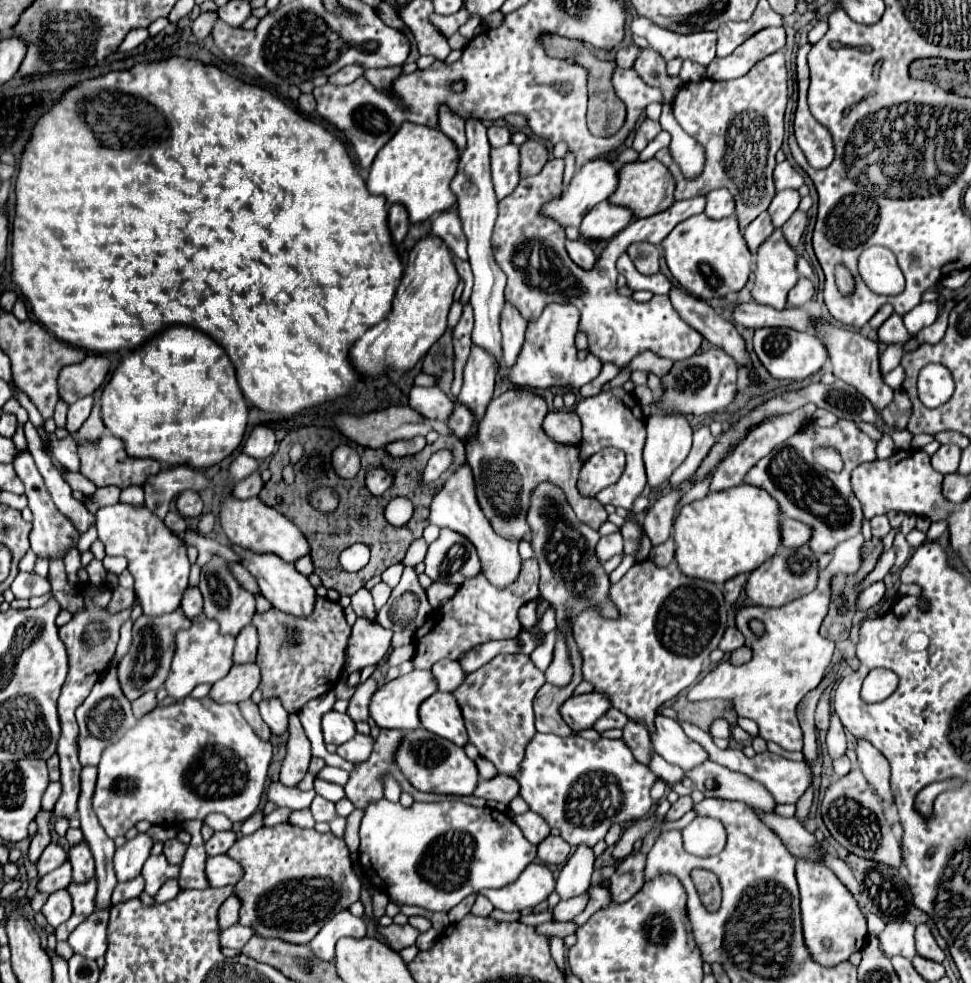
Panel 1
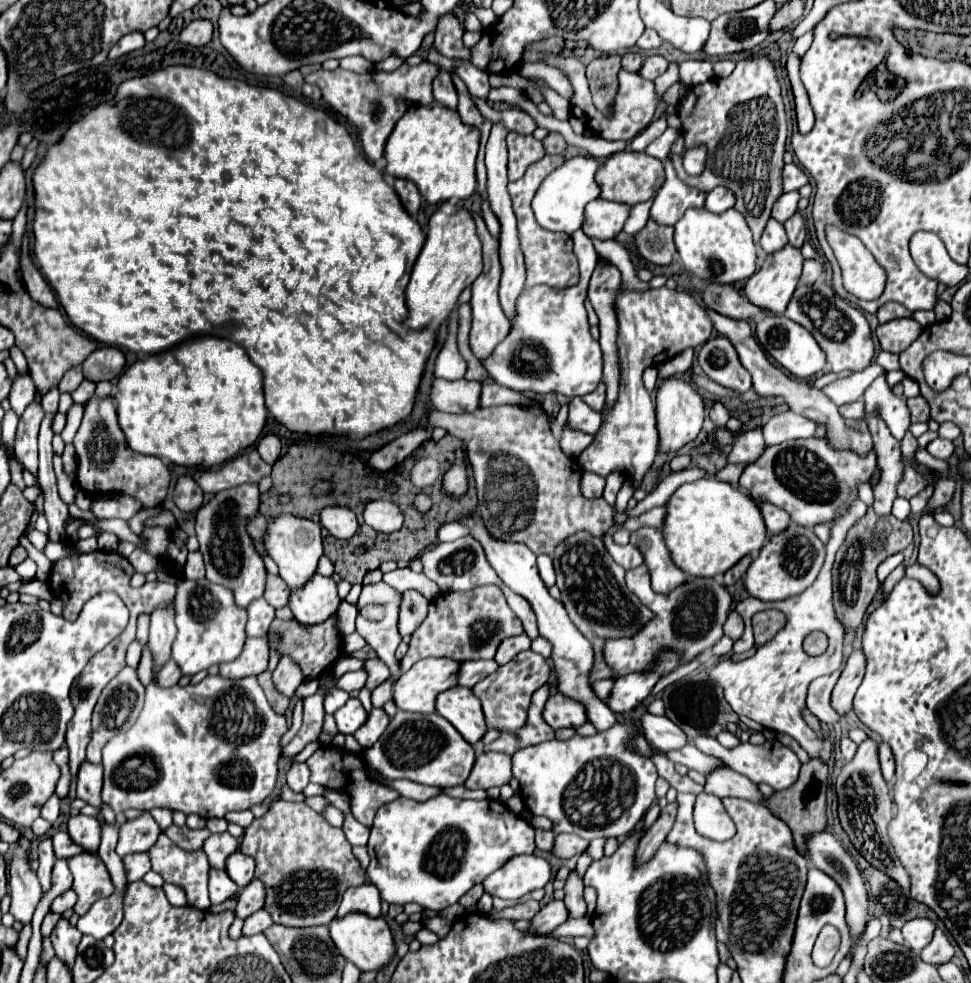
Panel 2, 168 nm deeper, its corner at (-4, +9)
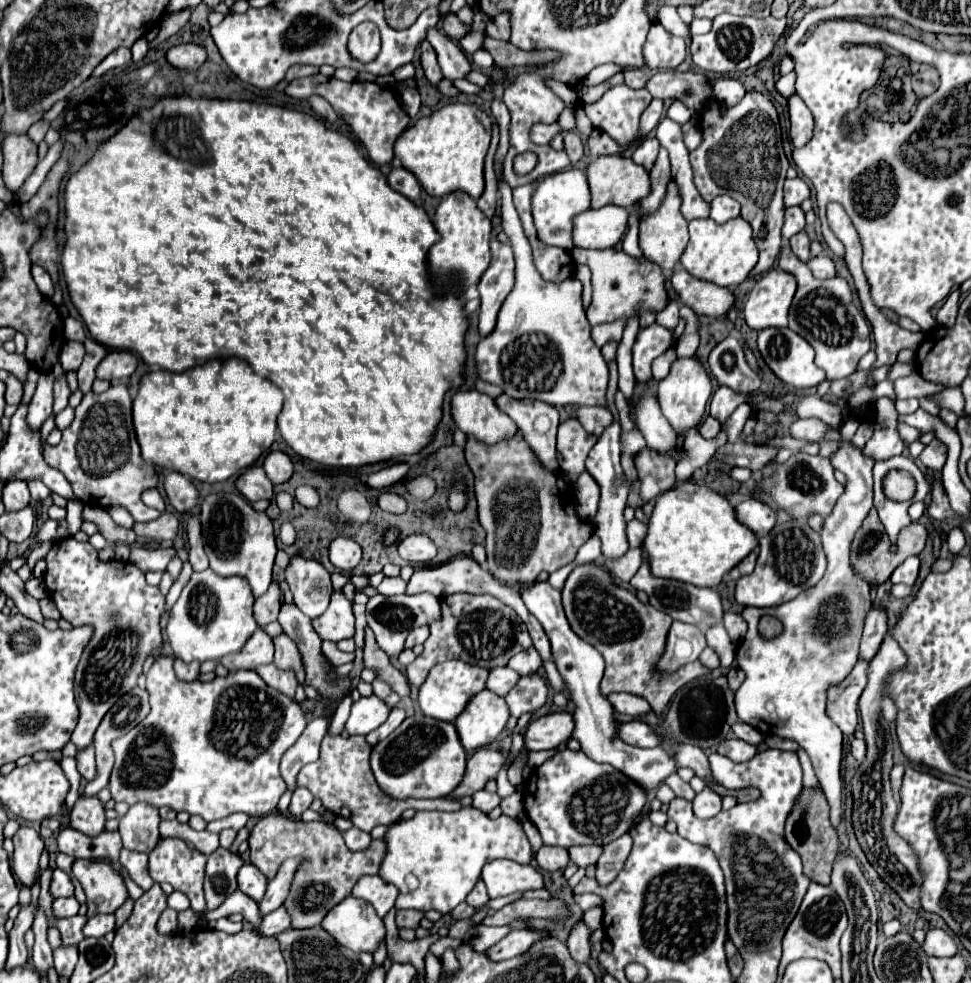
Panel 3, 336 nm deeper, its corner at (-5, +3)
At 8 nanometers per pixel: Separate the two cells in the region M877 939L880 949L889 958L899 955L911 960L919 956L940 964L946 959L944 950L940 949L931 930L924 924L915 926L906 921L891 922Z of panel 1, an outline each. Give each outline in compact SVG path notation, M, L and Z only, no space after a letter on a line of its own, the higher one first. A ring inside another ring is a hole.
M895 921L887 924L879 939L879 946L887 957L894 955L914 959L917 956L915 944L916 926L906 921Z
M924 924L916 926L915 944L917 956L924 957L924 960L932 960L941 964L946 959L944 950L940 949L931 930Z

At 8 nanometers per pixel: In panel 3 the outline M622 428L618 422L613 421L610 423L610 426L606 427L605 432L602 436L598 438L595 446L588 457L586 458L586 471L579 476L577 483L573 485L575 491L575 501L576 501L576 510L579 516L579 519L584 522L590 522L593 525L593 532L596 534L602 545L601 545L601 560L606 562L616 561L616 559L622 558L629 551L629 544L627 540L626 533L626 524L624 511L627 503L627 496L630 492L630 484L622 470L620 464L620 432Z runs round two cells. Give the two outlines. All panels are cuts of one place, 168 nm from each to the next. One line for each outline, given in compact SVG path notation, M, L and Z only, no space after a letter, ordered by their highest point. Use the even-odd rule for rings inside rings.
M613 421L610 426L606 427L605 432L598 438L595 446L588 457L586 458L586 471L591 474L591 477L597 482L600 490L600 500L597 512L595 513L592 522L593 532L596 534L601 545L601 560L606 562L616 561L622 558L629 551L627 540L626 524L624 511L627 503L627 496L630 492L630 484L622 470L620 464L620 432L622 428L618 422Z
M585 471L579 476L577 483L573 485L573 489L579 519L591 523L600 500L600 490L597 482L591 477L591 474Z

